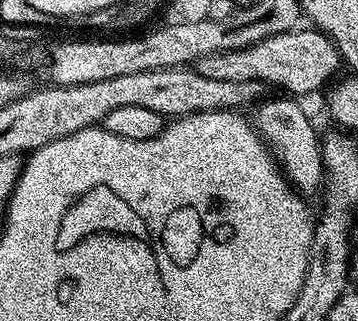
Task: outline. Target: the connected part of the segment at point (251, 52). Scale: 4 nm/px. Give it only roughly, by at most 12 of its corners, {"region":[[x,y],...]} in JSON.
{"region":[[298,27],[203,55],[207,79],[313,93],[342,68],[327,34]]}

